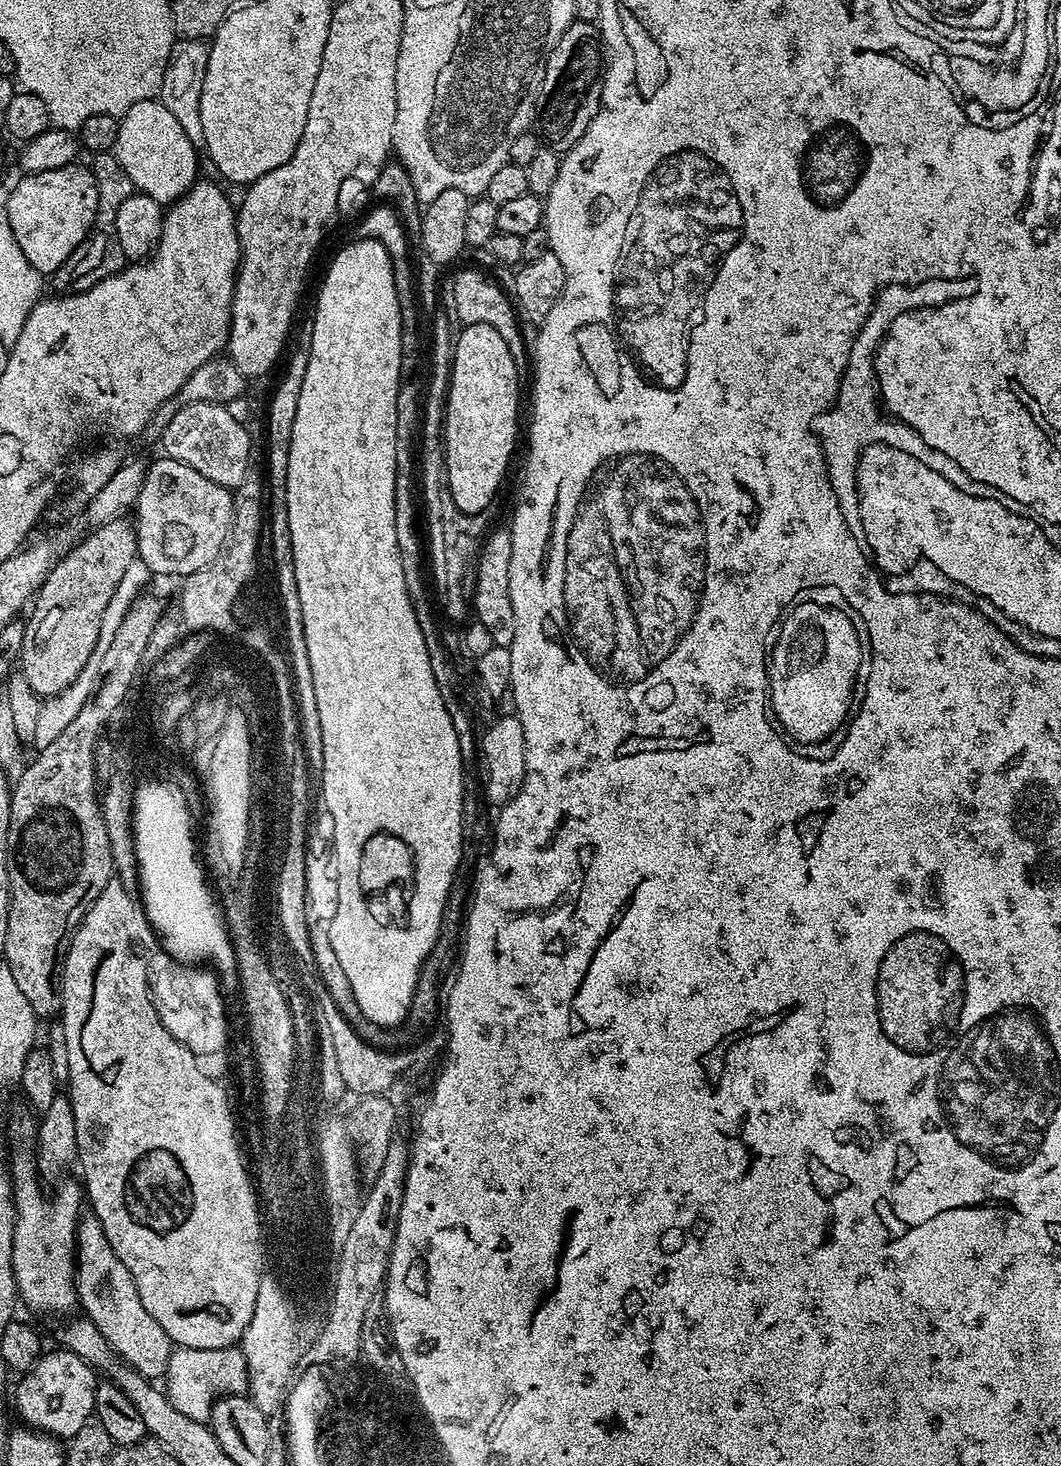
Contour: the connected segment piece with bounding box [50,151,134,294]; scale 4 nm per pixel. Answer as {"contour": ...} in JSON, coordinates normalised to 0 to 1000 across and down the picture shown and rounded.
{"contour":[[[107,103],[90,104],[86,109],[85,114],[89,119],[89,124],[92,127],[92,143],[82,162],[72,168],[70,173],[66,173],[66,176],[62,176],[62,179],[58,179],[58,181],[55,181],[53,186],[48,186],[47,191],[53,196],[50,197],[57,201],[80,199],[85,195],[89,195],[109,186],[114,186],[119,181],[115,165],[111,165],[109,149],[115,138],[119,138],[119,135],[124,134],[126,128]]]}

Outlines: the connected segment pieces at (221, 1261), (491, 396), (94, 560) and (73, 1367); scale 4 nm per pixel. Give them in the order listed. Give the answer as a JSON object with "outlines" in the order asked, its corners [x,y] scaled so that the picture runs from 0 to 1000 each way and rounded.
{"outlines":[[[[103,600],[102,603],[89,613],[89,615],[75,627],[75,630],[64,642],[64,650],[58,656],[58,673],[56,692],[61,701],[63,718],[65,719],[65,735],[62,739],[62,747],[68,751],[70,757],[70,771],[72,771],[72,787],[74,794],[79,796],[77,810],[81,814],[82,821],[87,821],[86,826],[94,832],[99,844],[103,846],[107,855],[115,859],[129,878],[130,885],[139,896],[153,905],[163,917],[183,921],[205,921],[219,920],[229,912],[236,899],[239,899],[239,888],[244,881],[246,868],[250,867],[251,861],[242,848],[241,829],[243,823],[238,822],[238,814],[234,811],[234,806],[226,796],[226,791],[222,786],[222,780],[216,767],[215,759],[219,756],[216,746],[208,746],[204,739],[196,739],[189,731],[185,731],[185,726],[181,726],[181,720],[170,715],[170,712],[162,712],[158,707],[155,707],[155,701],[147,698],[147,693],[143,693],[143,688],[139,688],[139,679],[136,679],[136,660],[128,658],[128,655],[121,655],[121,614],[125,609],[118,606],[112,600]]],[[[439,221],[433,224],[432,229],[428,232],[425,245],[425,256],[421,261],[420,276],[422,276],[422,282],[418,284],[418,293],[417,293],[417,317],[420,320],[420,329],[422,334],[430,336],[430,343],[438,352],[451,352],[457,348],[456,344],[460,344],[467,338],[467,335],[471,333],[471,329],[475,327],[475,324],[479,322],[479,316],[483,314],[483,308],[486,306],[486,286],[490,284],[490,254],[488,247],[481,241],[481,236],[477,236],[473,228],[469,228],[469,225],[466,225],[466,222],[458,222],[457,221]]],[[[119,354],[105,355],[84,362],[70,372],[66,378],[49,387],[32,407],[17,445],[17,458],[28,465],[28,471],[39,476],[51,475],[66,468],[75,461],[92,438],[97,416],[119,387],[130,379],[128,358],[123,354]]],[[[54,919],[54,922],[42,922],[41,924],[26,935],[18,939],[19,945],[15,947],[15,963],[20,966],[25,973],[44,977],[54,981],[66,981],[77,975],[88,968],[90,960],[89,959],[89,951],[92,943],[91,937],[86,930],[82,930],[74,924],[64,922],[63,920]]]]}

